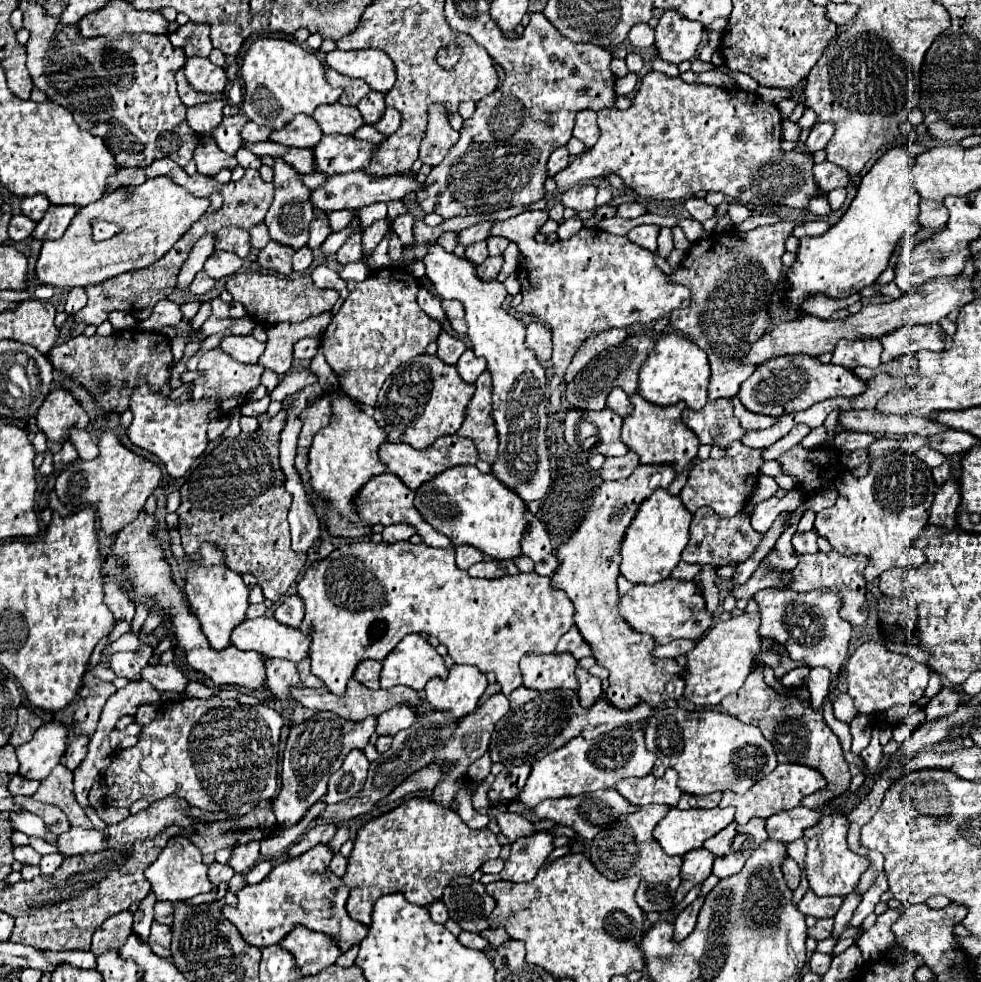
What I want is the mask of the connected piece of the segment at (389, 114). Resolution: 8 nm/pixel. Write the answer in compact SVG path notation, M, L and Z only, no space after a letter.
M386 109L382 121L374 123L374 129L378 129L382 135L390 135L398 129L400 125L400 117L398 117L398 111L396 109Z

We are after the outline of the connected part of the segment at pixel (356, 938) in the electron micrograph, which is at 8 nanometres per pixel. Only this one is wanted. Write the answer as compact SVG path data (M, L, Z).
M318 843L318 847L312 847L310 851L302 853L300 857L288 859L284 863L278 863L264 881L258 885L246 885L236 893L238 905L226 907L224 917L236 925L240 935L246 943L256 947L266 947L280 943L282 937L294 927L296 923L306 925L308 929L328 933L338 939L338 945L342 951L350 949L352 945L358 945L362 937L366 937L366 925L354 921L346 913L346 899L348 889L330 871L330 861L334 857L334 851L326 843Z

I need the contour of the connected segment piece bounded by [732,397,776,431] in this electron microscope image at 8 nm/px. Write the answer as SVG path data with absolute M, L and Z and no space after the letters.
M732 397L732 405L734 405L734 415L740 419L742 427L746 431L752 431L752 429L766 429L770 425L774 425L774 417L768 417L768 415L758 415L758 413L752 413L748 411L738 397Z

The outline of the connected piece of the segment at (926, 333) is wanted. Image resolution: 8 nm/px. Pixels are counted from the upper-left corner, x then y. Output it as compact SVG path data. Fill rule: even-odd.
M938 323L930 325L906 325L898 327L896 331L882 335L880 343L884 347L882 361L890 361L894 357L916 353L920 349L942 351L946 347L946 333Z

